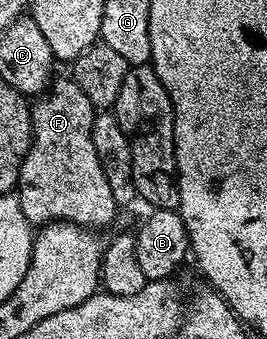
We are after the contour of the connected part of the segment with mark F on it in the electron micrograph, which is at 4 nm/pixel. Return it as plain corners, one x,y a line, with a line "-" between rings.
71,78
53,79
46,95
31,109
32,145
22,162
18,185
22,214
34,226
63,222
104,230
115,218
118,206
98,162
98,150
94,150
92,127
97,109

